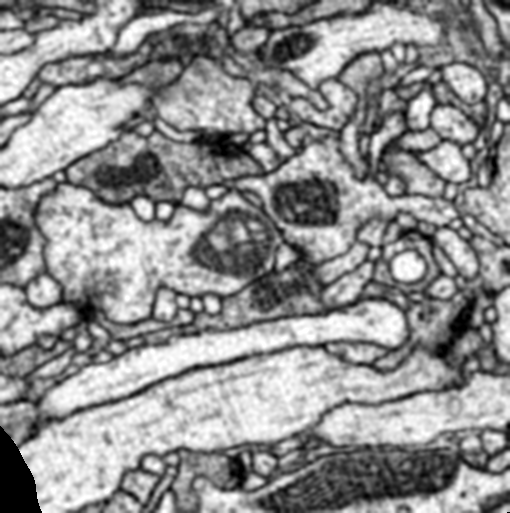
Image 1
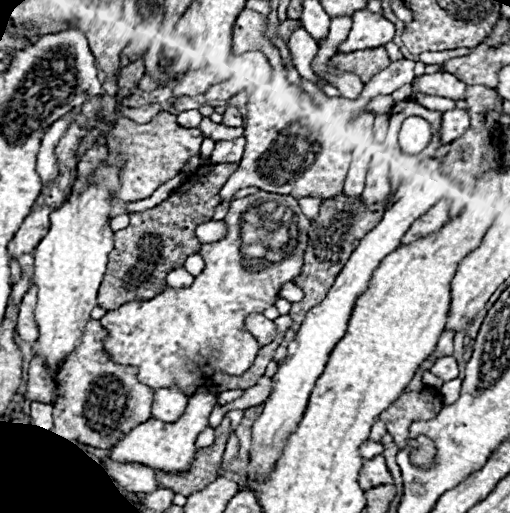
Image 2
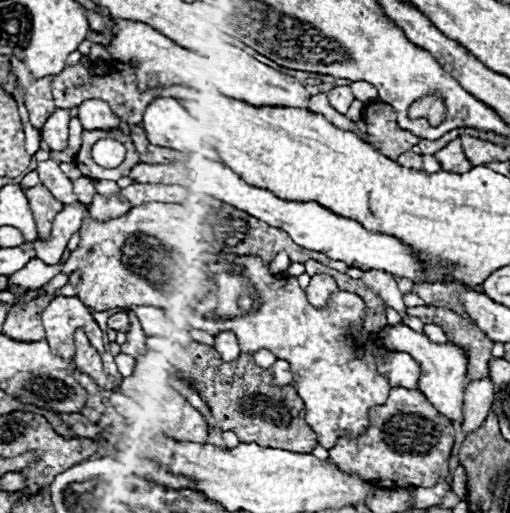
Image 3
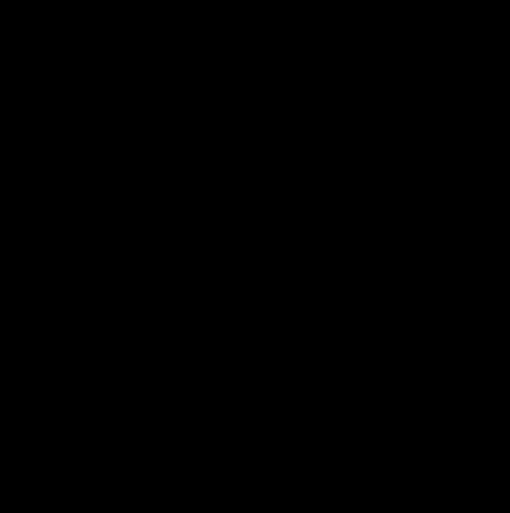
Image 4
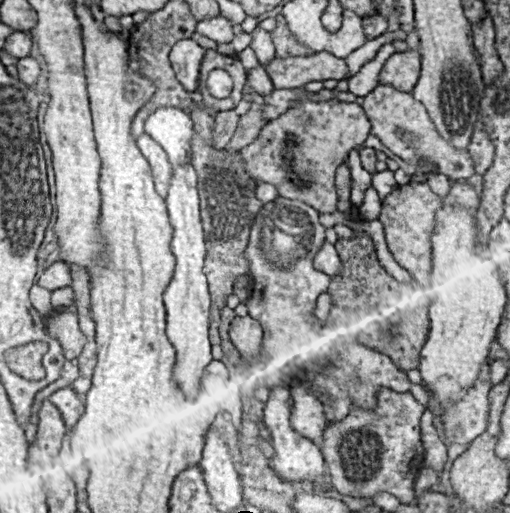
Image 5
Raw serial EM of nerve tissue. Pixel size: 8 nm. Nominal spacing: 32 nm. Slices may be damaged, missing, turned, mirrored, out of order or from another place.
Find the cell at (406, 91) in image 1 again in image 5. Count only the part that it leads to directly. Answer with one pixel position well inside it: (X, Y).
(375, 25)

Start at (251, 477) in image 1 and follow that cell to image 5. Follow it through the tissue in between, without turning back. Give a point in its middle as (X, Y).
(40, 298)

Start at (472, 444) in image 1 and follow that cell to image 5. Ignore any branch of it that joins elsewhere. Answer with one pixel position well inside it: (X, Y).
(30, 71)

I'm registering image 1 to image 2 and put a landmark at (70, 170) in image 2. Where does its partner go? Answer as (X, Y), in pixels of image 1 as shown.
(144, 56)

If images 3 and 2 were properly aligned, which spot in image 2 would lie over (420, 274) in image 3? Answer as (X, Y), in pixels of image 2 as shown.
(263, 430)

